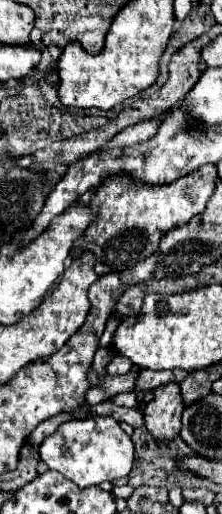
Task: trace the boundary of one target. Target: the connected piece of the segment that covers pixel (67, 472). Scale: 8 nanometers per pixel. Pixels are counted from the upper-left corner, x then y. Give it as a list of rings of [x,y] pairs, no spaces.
[[[90,416],[86,420],[72,420],[62,424],[40,446],[42,462],[50,470],[70,478],[76,486],[96,486],[106,480],[118,480],[130,474],[134,460],[134,446],[130,436],[110,416]]]

